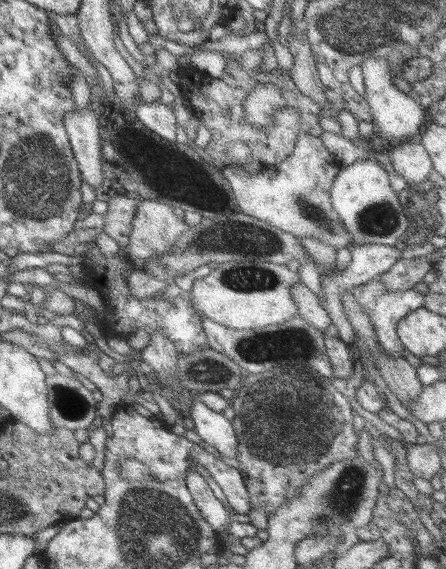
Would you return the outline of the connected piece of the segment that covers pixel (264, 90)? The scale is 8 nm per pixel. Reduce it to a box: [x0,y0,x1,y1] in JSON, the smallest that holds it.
[243,84,284,128]

